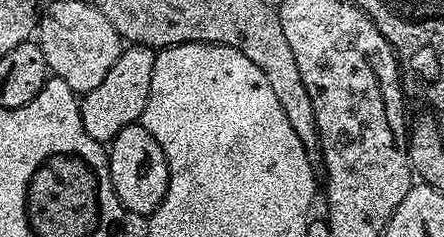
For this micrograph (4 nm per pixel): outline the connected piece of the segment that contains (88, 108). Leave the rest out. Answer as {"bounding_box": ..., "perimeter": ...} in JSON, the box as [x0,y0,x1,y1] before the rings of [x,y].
{"bounding_box":[81,44,155,143],"perimeter":[[[127,44],[120,59],[112,63],[112,71],[104,75],[104,83],[100,83],[100,87],[92,87],[92,91],[81,98],[84,131],[88,131],[92,139],[109,143],[124,127],[141,122],[142,112],[148,103],[148,91],[152,91],[154,54],[155,50],[147,45]]]}

